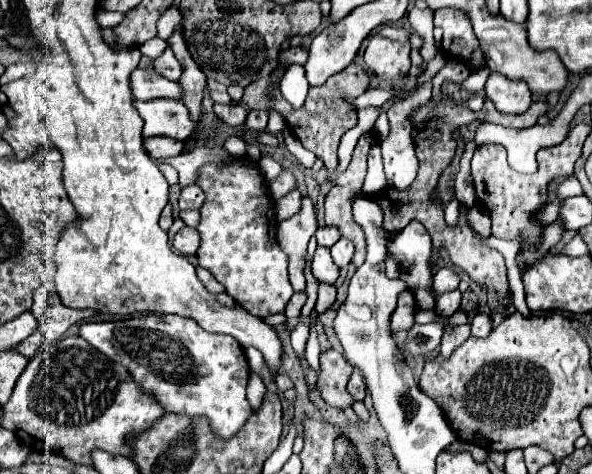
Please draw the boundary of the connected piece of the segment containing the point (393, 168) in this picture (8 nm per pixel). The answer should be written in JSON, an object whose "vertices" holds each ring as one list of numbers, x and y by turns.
{"vertices":[[424,84,422,88,418,88,416,94,412,94,408,100,400,100,394,102,386,116,390,120,390,134,388,138,382,142,382,158,384,158,384,172,386,172,386,180,390,186,398,188,398,190,406,190,414,178,416,178,416,170,418,170,418,160,414,156,414,140,412,140,412,114,424,106,430,100,430,88,432,84]]}

